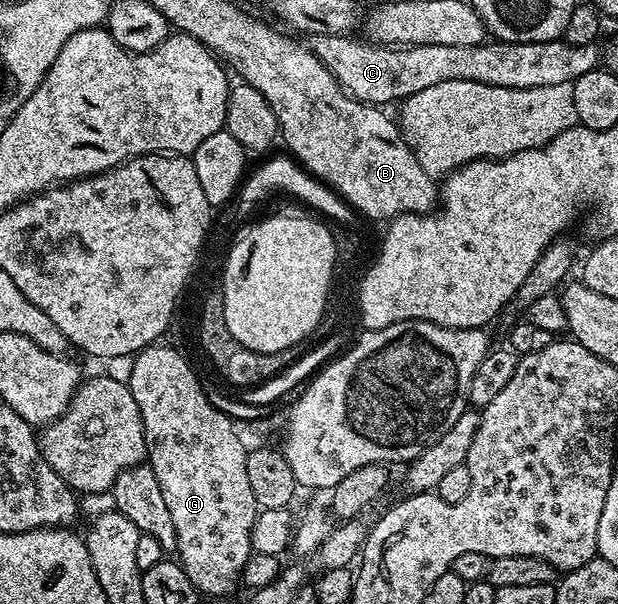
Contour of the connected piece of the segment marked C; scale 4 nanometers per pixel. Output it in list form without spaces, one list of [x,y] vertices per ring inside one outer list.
[[[317,35],[310,40],[309,46],[348,95],[372,105],[398,104],[413,93],[421,93],[421,89],[429,89],[429,85],[441,85],[441,81],[477,81],[505,89],[541,89],[545,85],[572,84],[581,73],[594,71],[601,63],[601,51],[595,43],[569,45],[563,39],[524,43],[484,41],[481,45],[468,47],[385,47],[382,43],[355,38],[351,35]]]

